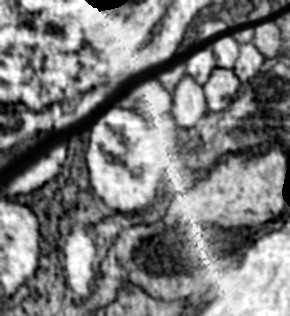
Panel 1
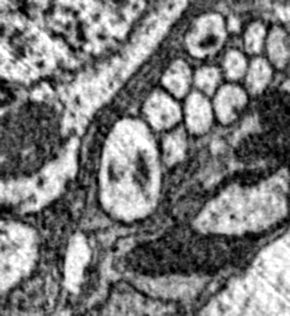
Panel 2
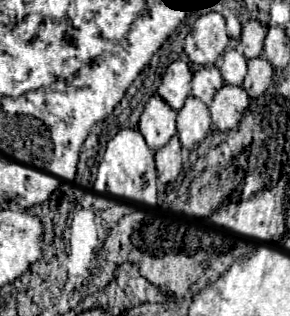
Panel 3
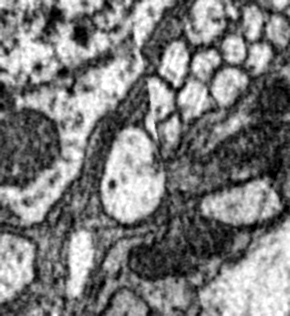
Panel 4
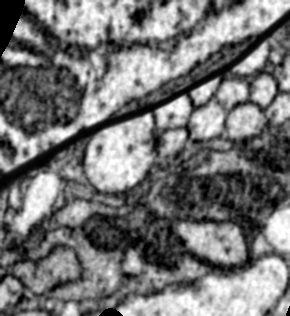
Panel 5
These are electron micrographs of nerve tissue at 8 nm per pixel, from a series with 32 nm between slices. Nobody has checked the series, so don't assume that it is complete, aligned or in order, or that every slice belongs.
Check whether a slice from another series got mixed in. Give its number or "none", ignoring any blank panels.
none

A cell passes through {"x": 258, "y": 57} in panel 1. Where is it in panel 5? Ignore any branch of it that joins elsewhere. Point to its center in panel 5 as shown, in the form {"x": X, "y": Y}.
{"x": 286, "y": 106}

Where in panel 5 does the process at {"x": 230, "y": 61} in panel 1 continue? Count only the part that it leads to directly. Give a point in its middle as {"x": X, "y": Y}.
{"x": 263, "y": 89}

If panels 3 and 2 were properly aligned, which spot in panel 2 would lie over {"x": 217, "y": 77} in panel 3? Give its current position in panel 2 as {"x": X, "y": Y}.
{"x": 218, "y": 70}

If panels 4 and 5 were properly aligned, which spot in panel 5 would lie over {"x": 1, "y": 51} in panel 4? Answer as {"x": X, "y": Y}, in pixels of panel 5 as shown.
{"x": 61, "y": 3}

